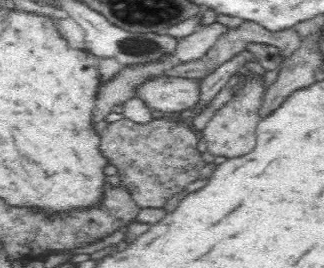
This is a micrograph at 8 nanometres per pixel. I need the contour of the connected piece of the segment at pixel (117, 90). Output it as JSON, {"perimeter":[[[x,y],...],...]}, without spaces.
{"perimeter":[[[172,53],[164,54],[156,62],[139,65],[126,65],[113,78],[102,82],[96,94],[94,114],[106,118],[112,112],[112,106],[122,104],[124,100],[136,97],[136,87],[146,79],[162,75],[176,63]]]}

